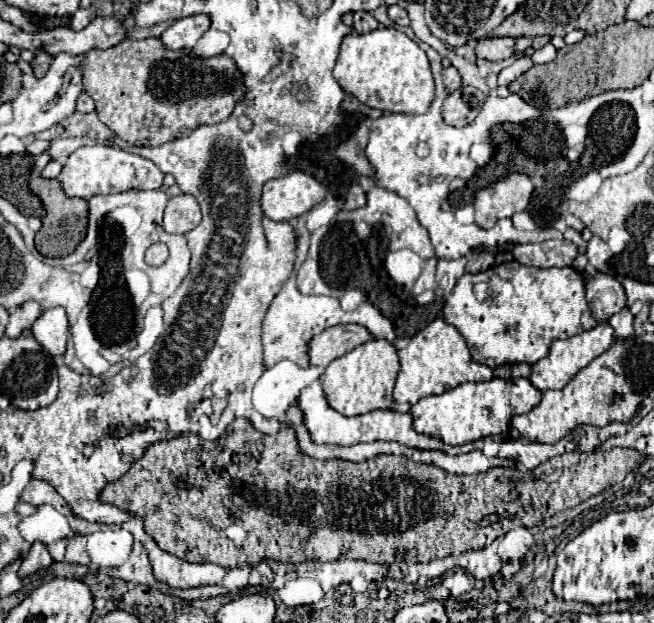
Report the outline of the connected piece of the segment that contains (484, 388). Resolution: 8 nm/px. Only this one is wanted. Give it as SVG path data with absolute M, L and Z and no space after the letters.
M498 379L486 383L462 383L442 395L430 395L420 399L412 407L414 427L420 433L442 439L448 445L464 445L482 437L500 435L510 429L514 415L534 409L542 401L542 393L530 383L530 379L518 379L518 385L510 379Z

